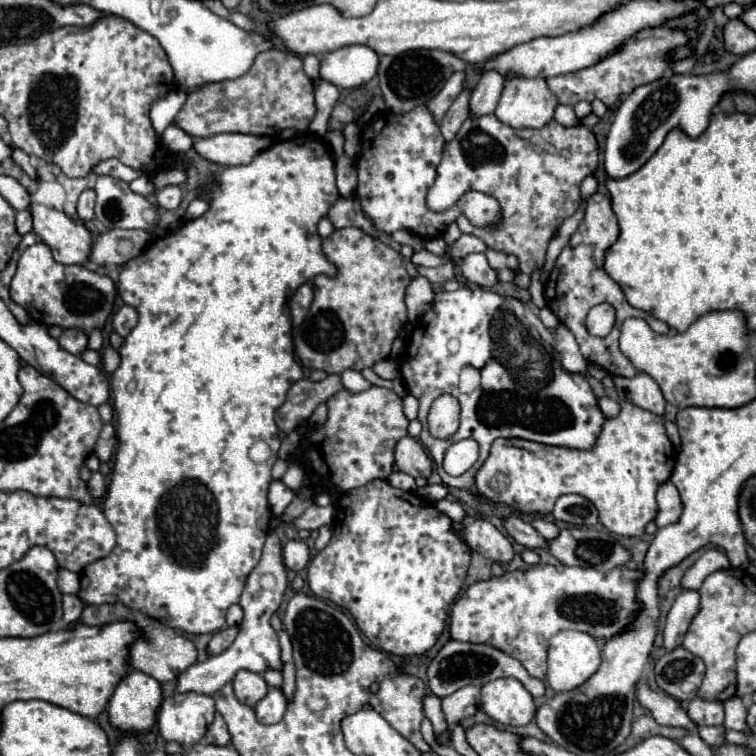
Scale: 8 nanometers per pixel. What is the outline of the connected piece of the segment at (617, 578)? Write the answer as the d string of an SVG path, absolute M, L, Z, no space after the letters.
M536 564L528 570L506 572L500 578L490 578L486 582L472 584L464 592L464 596L456 600L450 614L450 636L460 642L496 646L512 658L518 658L534 678L544 680L548 640L560 630L578 630L590 634L596 640L610 640L612 636L618 636L620 632L626 632L630 628L630 624L642 612L642 604L636 598L636 586L642 576L642 570L630 566L598 572L594 568L570 568L564 564Z

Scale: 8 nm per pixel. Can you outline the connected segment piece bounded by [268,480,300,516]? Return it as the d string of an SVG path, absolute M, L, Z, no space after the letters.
M274 480L270 484L270 492L268 492L268 500L270 500L270 506L272 506L272 514L280 516L286 510L286 506L294 500L296 494L300 494L300 492L292 492L280 480Z

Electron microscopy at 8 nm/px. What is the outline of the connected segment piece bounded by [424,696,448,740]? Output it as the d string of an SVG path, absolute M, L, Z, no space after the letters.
M426 696L424 698L424 714L428 716L428 720L434 726L434 736L438 740L440 734L444 734L448 730L448 722L444 718L444 712L440 708L440 698L438 696Z

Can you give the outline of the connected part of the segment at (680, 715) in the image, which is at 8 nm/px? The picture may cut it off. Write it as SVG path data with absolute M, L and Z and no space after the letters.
M638 680L638 684L636 684L636 698L638 698L642 708L650 710L652 718L658 724L682 726L682 728L688 728L688 730L696 728L696 724L688 718L688 714L682 710L678 700L674 700L666 692L652 690L644 680Z

